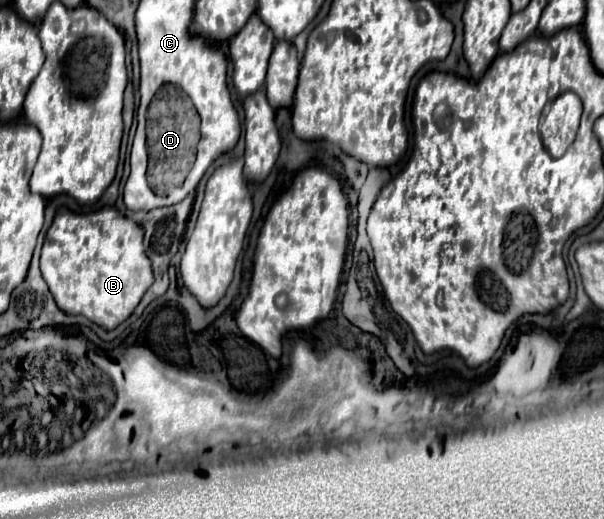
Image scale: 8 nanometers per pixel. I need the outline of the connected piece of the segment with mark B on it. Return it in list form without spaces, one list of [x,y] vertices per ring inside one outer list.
[[[113,206],[93,214],[57,210],[41,250],[41,272],[63,312],[83,314],[105,330],[125,322],[153,284],[151,260],[143,252],[143,228],[121,218]]]

